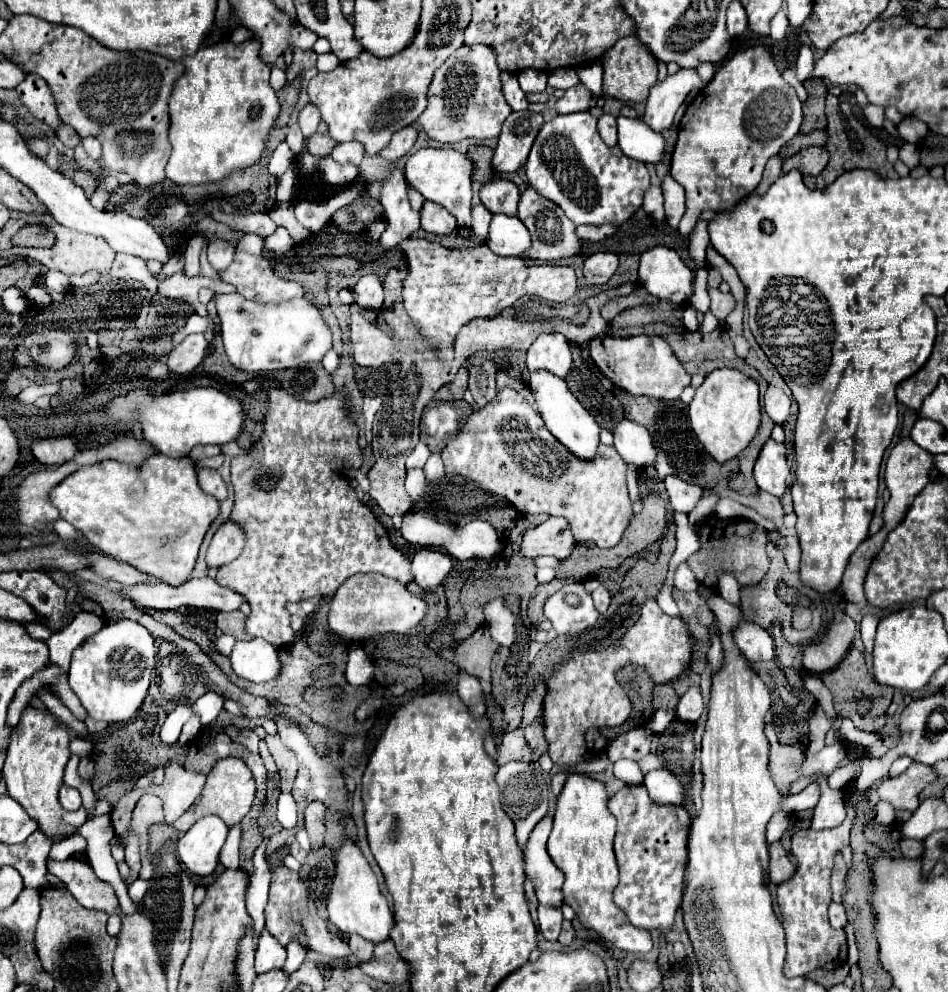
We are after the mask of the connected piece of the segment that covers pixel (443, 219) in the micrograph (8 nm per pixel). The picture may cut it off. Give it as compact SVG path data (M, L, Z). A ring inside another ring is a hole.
M424 202L420 220L422 220L422 228L434 234L450 234L458 226L456 218L442 204L436 202Z

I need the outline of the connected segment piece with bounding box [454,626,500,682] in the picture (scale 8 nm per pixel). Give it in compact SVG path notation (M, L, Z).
M480 626L470 638L466 638L454 652L456 652L456 666L466 670L468 674L490 682L490 664L492 656L500 646L492 640L488 630Z

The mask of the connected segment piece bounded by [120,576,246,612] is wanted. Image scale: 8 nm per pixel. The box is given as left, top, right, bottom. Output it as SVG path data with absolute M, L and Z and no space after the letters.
M200 578L200 580L188 580L180 586L170 586L170 584L158 584L158 586L136 586L136 588L128 588L124 586L120 590L126 598L130 598L136 606L144 606L144 608L154 608L154 610L176 610L180 606L196 606L196 608L214 608L214 610L238 610L246 600L244 596L236 594L234 590L222 588L220 584L216 584L212 578Z

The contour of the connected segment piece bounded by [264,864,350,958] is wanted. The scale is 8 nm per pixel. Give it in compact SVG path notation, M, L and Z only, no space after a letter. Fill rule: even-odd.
M284 864L276 866L270 872L270 892L268 892L268 904L266 904L266 928L268 932L282 944L288 946L290 940L296 940L302 948L324 954L324 956L332 956L332 958L348 958L350 956L350 946L348 942L340 936L340 934L332 934L326 928L326 922L318 916L316 906L312 902L312 898L308 896L306 886L302 884L298 872L288 870Z

